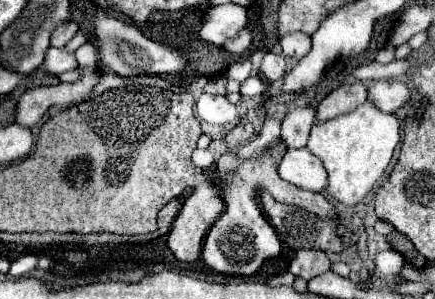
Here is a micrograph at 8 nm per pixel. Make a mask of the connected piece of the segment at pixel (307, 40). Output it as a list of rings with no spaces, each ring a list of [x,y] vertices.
[[[305,33],[285,35],[281,37],[281,47],[283,47],[283,55],[303,59],[311,51],[311,37]]]

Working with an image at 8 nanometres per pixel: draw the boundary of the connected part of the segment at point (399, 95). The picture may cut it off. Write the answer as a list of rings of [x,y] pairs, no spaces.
[[[387,79],[387,81],[375,81],[369,87],[369,99],[385,113],[393,113],[399,107],[407,105],[411,101],[411,91],[405,83]]]

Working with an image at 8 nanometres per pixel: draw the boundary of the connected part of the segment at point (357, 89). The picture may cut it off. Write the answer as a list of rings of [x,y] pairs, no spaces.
[[[361,81],[355,83],[347,83],[341,85],[337,89],[333,89],[317,107],[317,119],[319,121],[327,121],[333,119],[337,115],[349,113],[355,107],[359,107],[359,103],[363,103],[367,99],[367,85]]]

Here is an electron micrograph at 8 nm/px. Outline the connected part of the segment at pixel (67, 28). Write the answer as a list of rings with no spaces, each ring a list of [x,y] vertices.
[[[65,21],[65,23],[61,23],[61,25],[53,31],[53,35],[51,35],[51,45],[53,45],[53,47],[63,47],[63,45],[67,45],[67,43],[75,37],[75,33],[77,33],[77,23],[75,23],[75,21]]]

